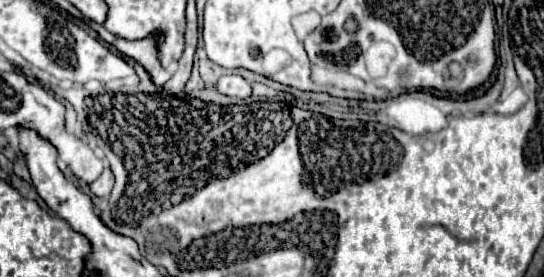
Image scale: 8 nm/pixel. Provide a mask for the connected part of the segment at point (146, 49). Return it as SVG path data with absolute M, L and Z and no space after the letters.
M93 21L87 23L100 37L103 37L107 43L111 43L113 47L117 47L123 55L129 55L129 57L133 57L135 61L139 61L139 63L149 71L149 75L153 77L153 81L155 81L157 85L163 85L163 83L171 77L169 71L163 69L161 63L159 63L161 33L153 33L153 35L147 35L145 39L129 41L129 39L111 35L103 24L98 24Z

